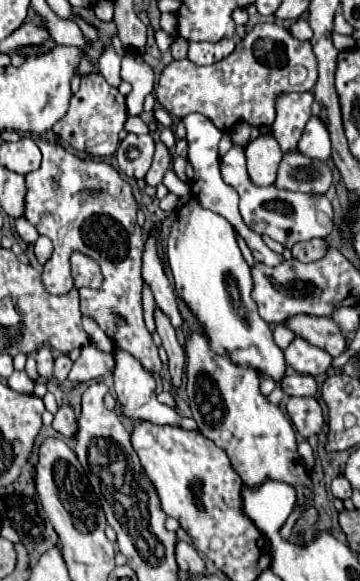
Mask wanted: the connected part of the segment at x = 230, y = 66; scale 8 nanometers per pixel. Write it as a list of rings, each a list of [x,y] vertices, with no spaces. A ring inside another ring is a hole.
[[[276,22],[270,24],[258,24],[246,38],[242,38],[236,44],[236,50],[210,66],[198,66],[194,62],[186,60],[172,60],[160,74],[158,86],[156,86],[156,98],[158,102],[178,118],[186,118],[192,112],[204,114],[214,122],[214,126],[222,132],[232,132],[240,122],[246,122],[250,126],[272,126],[276,118],[276,100],[282,94],[290,92],[310,92],[318,80],[318,68],[316,68],[316,56],[312,52],[310,42],[302,42],[294,38],[286,28],[276,26]],[[262,40],[262,46],[254,48],[254,42]]]

